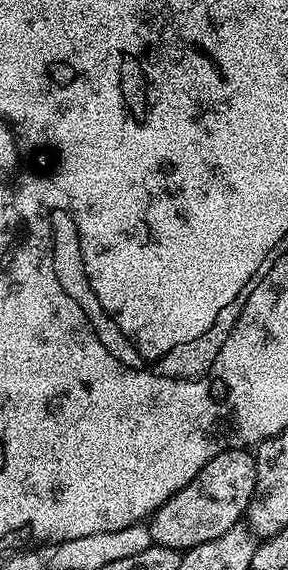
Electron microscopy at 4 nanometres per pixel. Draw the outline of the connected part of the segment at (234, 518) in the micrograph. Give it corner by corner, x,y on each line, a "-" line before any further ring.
223,449
183,489
173,494
163,506
153,512
147,526
154,544
180,553
195,545
223,537
227,529
242,522
256,489
256,461
245,449

